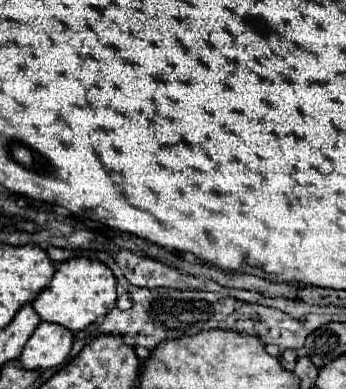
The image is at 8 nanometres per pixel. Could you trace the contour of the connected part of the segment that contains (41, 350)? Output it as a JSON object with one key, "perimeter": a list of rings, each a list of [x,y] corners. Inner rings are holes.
{"perimeter":[[[40,322],[30,340],[26,342],[20,362],[26,370],[46,370],[64,364],[72,350],[74,334],[52,322]]]}

